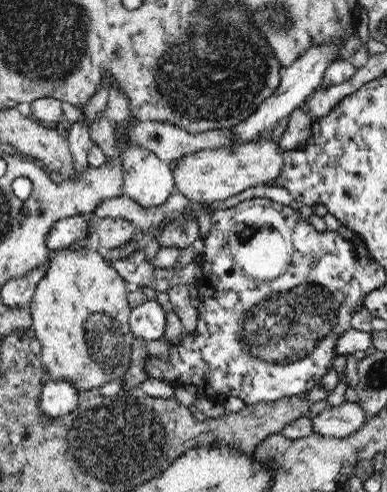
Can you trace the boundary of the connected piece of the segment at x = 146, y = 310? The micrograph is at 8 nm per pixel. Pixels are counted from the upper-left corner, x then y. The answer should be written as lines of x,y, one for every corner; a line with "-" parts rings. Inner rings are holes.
158,301
144,302
131,309
129,329
135,339
158,340
165,331
164,309

